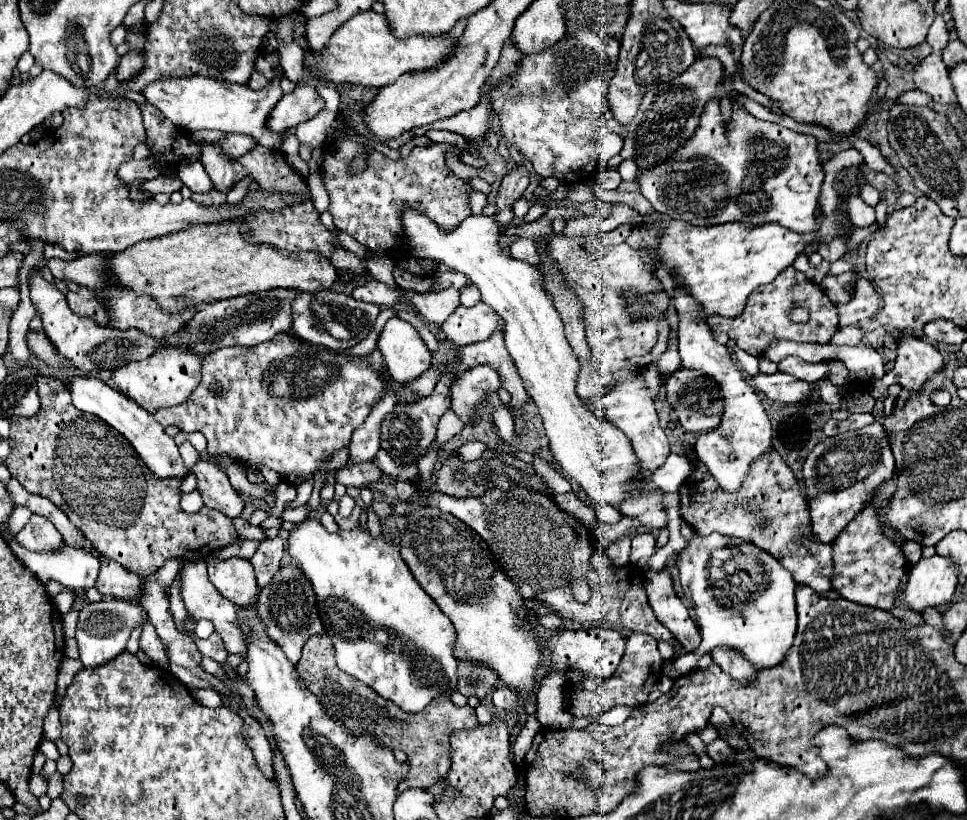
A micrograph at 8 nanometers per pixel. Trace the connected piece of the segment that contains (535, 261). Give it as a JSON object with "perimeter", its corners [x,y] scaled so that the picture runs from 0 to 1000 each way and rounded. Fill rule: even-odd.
{"perimeter":[[[534,291],[527,299],[527,311],[532,316],[544,318],[548,323],[558,323],[558,309],[556,309],[556,296],[552,291]]]}

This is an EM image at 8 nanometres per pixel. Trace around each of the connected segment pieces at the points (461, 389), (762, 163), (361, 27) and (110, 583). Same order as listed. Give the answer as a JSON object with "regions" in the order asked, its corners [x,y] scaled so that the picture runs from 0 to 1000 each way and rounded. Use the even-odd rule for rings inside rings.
{"regions":[[[[494,445],[467,465],[467,496],[480,518],[490,518],[492,501],[503,484],[517,474],[515,455],[505,445]]],[[[736,118],[716,172],[695,187],[687,201],[678,201],[670,211],[660,209],[656,221],[674,252],[691,267],[705,267],[714,274],[805,270],[823,284],[838,284],[846,279],[842,260],[852,221],[844,177],[840,165],[786,148],[761,123],[755,148],[749,148],[745,121]]],[[[385,11],[370,16],[362,21],[356,30],[352,30],[345,43],[339,48],[335,60],[323,62],[316,52],[316,21],[310,16],[304,33],[304,50],[314,60],[314,82],[323,87],[325,94],[352,104],[352,101],[366,101],[376,106],[397,106],[407,101],[416,89],[422,87],[434,87],[434,84],[447,84],[459,74],[459,70],[465,67],[469,48],[463,43],[455,45],[422,45],[422,48],[410,48],[401,33],[401,26],[397,18],[387,16]]],[[[101,674],[99,679],[103,682],[103,701],[99,709],[99,718],[108,728],[122,728],[122,730],[143,730],[147,721],[147,704],[141,699],[134,699],[120,689],[118,684],[105,682]]]]}

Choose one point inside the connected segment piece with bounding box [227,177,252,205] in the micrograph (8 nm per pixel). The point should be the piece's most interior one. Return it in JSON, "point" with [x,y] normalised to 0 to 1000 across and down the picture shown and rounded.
{"point":[243,238]}

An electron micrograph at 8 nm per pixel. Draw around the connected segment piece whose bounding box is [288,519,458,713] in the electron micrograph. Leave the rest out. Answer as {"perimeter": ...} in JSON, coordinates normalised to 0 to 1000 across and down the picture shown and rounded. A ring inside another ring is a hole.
{"perimeter":[[[316,633],[300,648],[300,677],[304,687],[321,706],[333,760],[343,777],[347,809],[352,816],[372,828],[393,850],[410,857],[420,870],[434,870],[449,850],[472,835],[472,801],[467,796],[472,770],[463,752],[453,743],[447,728],[430,711],[424,694],[414,679],[414,667],[401,662],[397,652],[385,657],[381,648],[366,643],[364,648],[339,650],[331,635]]]}

